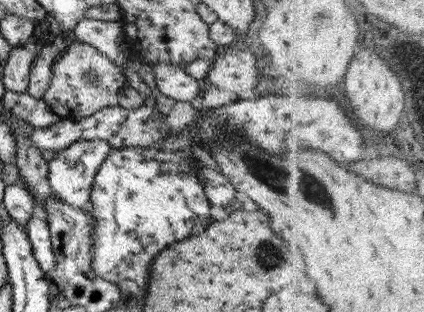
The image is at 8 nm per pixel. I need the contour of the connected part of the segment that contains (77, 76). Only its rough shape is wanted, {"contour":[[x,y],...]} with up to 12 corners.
{"contour":[[75,39],[52,63],[41,100],[78,120],[118,105],[126,77]]}

